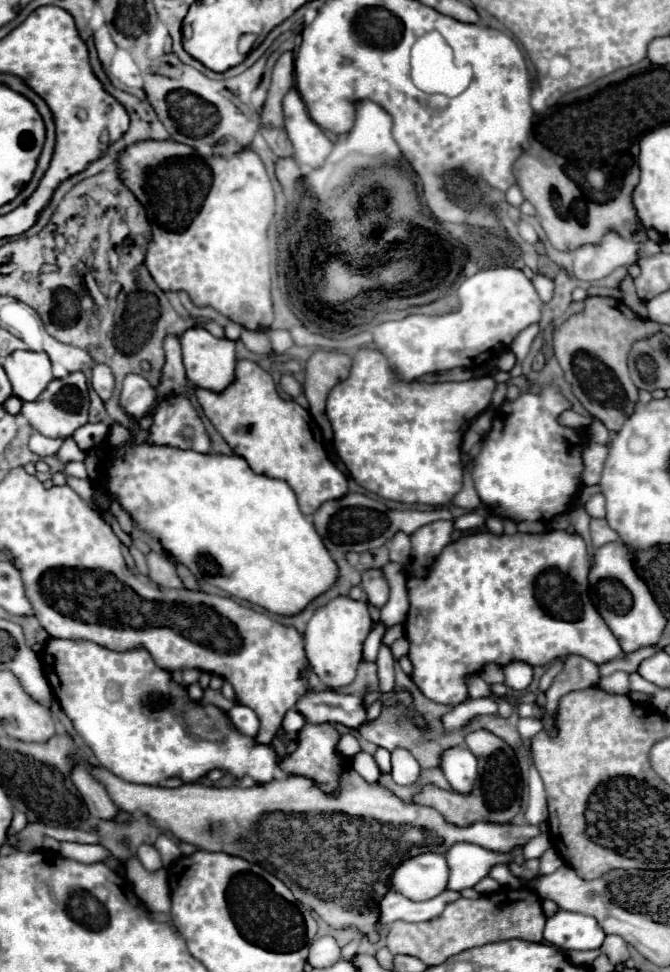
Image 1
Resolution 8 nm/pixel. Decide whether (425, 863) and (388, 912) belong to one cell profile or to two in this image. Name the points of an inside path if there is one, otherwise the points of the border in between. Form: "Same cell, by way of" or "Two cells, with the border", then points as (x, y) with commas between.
Two cells, with the border (389, 890), (399, 892), (402, 896), (419, 902), (431, 900), (447, 889)

